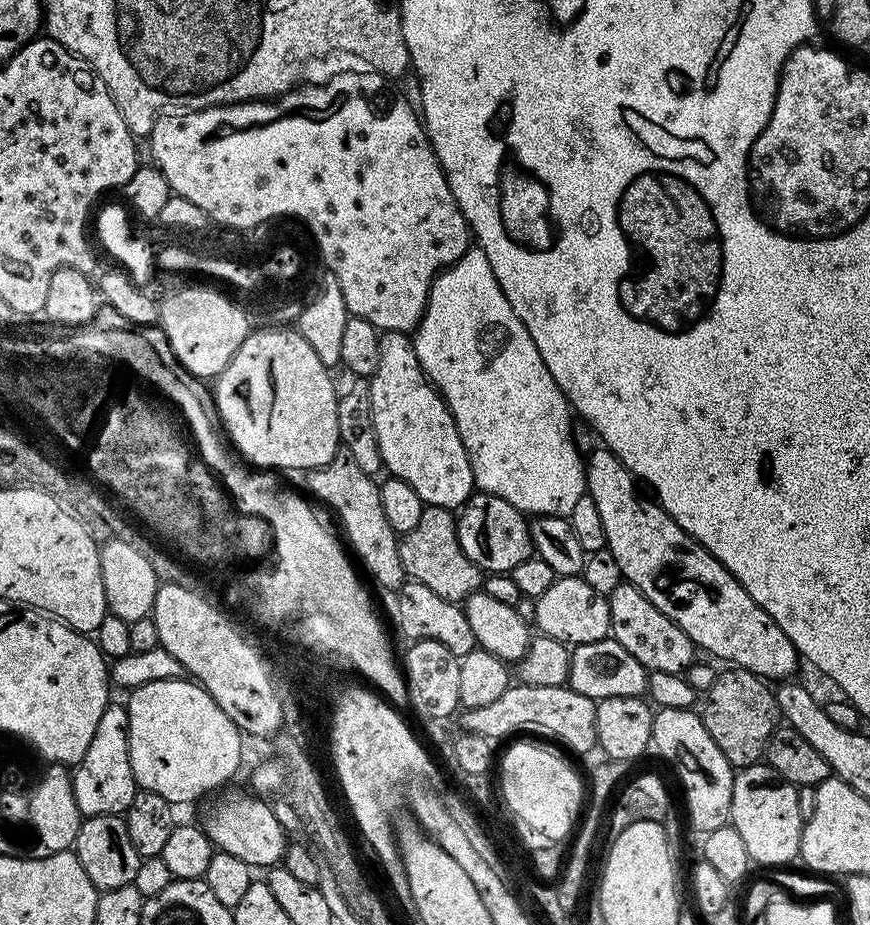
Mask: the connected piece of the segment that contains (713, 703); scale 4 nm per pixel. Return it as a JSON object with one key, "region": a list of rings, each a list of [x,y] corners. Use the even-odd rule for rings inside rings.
{"region":[[[743,670],[724,671],[728,672],[721,671],[717,675],[714,686],[710,686],[710,690],[703,697],[702,719],[706,730],[710,730],[710,738],[714,738],[714,746],[718,746],[718,750],[722,750],[722,754],[726,754],[733,769],[749,768],[752,764],[761,763],[765,759],[770,738],[776,733],[782,720],[780,708],[776,705],[775,691],[761,677]]]}

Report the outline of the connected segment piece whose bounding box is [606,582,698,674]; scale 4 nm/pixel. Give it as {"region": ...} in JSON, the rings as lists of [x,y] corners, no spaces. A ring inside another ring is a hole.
{"region":[[[621,582],[611,594],[607,596],[610,610],[610,636],[623,646],[629,654],[634,654],[638,662],[649,672],[662,674],[684,674],[698,656],[698,649],[688,635],[650,598],[646,598],[633,584]]]}

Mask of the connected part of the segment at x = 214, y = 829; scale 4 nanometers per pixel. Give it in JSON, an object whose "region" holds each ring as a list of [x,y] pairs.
{"region":[[[248,790],[228,792],[209,810],[202,827],[219,851],[242,858],[242,862],[251,864],[253,869],[267,870],[283,861],[290,844],[290,840],[284,837],[284,828],[275,810],[268,803],[267,799],[259,798]]]}

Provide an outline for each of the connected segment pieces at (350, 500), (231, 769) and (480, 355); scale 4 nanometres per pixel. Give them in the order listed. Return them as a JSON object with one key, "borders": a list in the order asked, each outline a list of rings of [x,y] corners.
{"borders":[[[[337,451],[335,458],[324,464],[320,468],[311,469],[307,473],[308,476],[304,480],[304,484],[321,500],[324,504],[329,504],[334,511],[340,515],[340,524],[344,527],[344,532],[348,535],[347,543],[352,543],[351,551],[356,551],[355,559],[364,563],[363,571],[373,576],[378,583],[384,588],[392,588],[398,590],[405,582],[404,567],[400,564],[400,542],[398,533],[390,526],[390,522],[386,522],[386,513],[382,511],[382,498],[380,497],[380,484],[373,477],[362,474],[362,470],[358,466],[358,462],[354,462],[354,458],[350,458],[347,452]]],[[[188,678],[159,680],[131,689],[128,710],[128,745],[130,766],[137,785],[145,792],[162,794],[173,806],[188,804],[219,784],[224,784],[240,768],[242,733],[236,723],[214,702],[214,698],[199,683]]],[[[478,246],[469,247],[468,252],[462,254],[462,258],[457,264],[451,264],[450,267],[444,269],[432,283],[420,325],[417,326],[414,333],[414,343],[422,370],[428,375],[436,391],[448,403],[448,409],[454,418],[454,426],[458,426],[462,446],[466,446],[466,454],[470,458],[470,466],[474,470],[476,488],[479,491],[488,492],[491,496],[506,498],[506,502],[510,502],[510,506],[514,506],[518,511],[532,518],[538,516],[567,518],[570,510],[574,510],[578,498],[582,498],[586,494],[585,461],[576,448],[576,443],[572,440],[574,412],[567,396],[558,386],[558,382],[554,382],[554,374],[550,374],[550,370],[546,370],[546,362],[542,362],[542,354],[538,354],[538,346],[534,346],[534,338],[530,338],[530,330],[526,330],[526,326],[522,326],[522,318],[518,318],[518,314],[514,314],[514,306],[510,306],[510,302],[506,302],[506,294],[502,294],[502,286],[498,286],[498,278],[494,278],[494,270],[490,270],[490,262],[486,262],[486,254]]]]}

